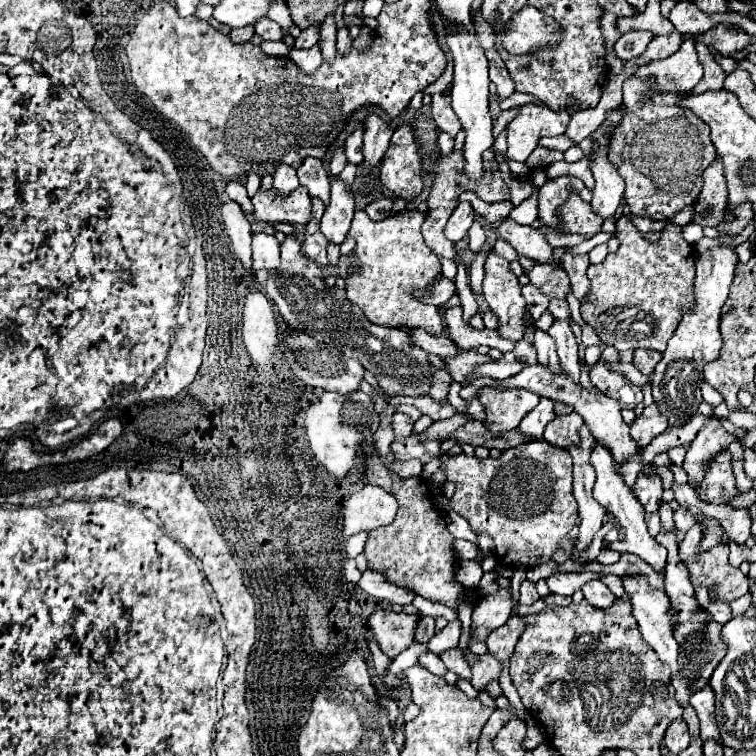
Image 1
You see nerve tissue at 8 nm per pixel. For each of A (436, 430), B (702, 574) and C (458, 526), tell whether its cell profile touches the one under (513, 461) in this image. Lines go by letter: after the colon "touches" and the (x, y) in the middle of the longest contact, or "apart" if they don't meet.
A: touches (431, 438)
B: apart
C: touches (460, 515)

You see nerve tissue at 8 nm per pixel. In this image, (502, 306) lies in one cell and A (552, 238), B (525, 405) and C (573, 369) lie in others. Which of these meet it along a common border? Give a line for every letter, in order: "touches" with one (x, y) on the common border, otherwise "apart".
A: apart
B: apart
C: apart

